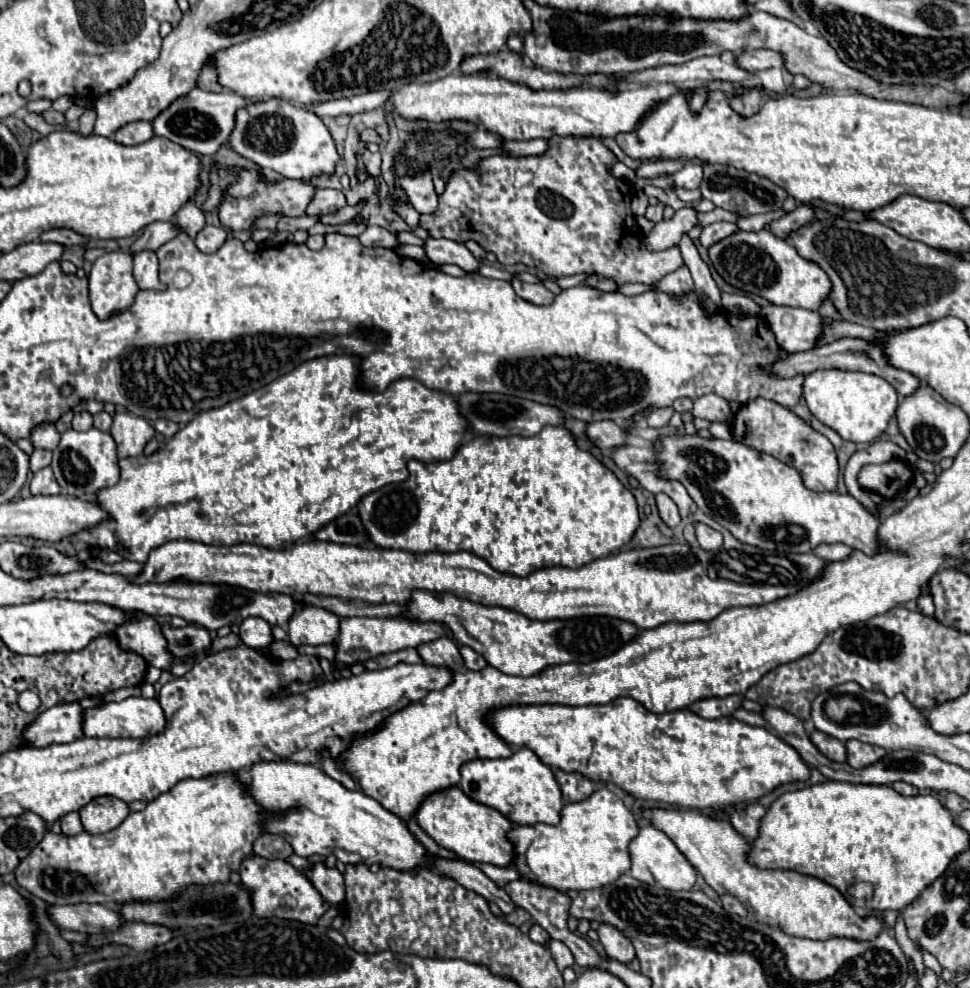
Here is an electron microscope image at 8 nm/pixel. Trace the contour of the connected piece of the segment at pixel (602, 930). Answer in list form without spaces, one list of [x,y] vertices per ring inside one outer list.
[[[603,923],[603,925],[599,925],[597,933],[599,933],[599,941],[605,947],[605,953],[609,959],[621,961],[625,965],[635,959],[635,949],[633,949],[631,941],[623,933],[619,933],[615,927]]]

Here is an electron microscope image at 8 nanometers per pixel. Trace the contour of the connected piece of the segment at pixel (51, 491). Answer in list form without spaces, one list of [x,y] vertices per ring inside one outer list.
[[[45,467],[33,475],[29,489],[31,489],[31,495],[57,495],[57,493],[61,493],[61,487],[57,485],[53,471],[49,467]]]

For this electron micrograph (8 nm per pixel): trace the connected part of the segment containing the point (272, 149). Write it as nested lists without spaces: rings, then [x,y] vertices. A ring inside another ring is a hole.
[[[283,99],[257,101],[245,109],[239,109],[237,125],[231,133],[229,145],[259,167],[269,167],[281,173],[285,179],[297,181],[309,181],[311,177],[319,175],[333,175],[339,163],[337,147],[323,121],[311,111]]]

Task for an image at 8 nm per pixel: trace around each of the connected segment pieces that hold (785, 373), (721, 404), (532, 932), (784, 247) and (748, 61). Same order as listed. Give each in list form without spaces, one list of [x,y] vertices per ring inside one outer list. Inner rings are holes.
[[[845,337],[845,339],[837,339],[833,343],[827,343],[827,345],[803,351],[803,353],[791,353],[789,357],[783,357],[779,363],[775,363],[771,367],[771,371],[779,377],[791,377],[797,373],[811,373],[817,369],[845,369],[845,371],[871,373],[871,375],[877,375],[877,377],[889,381],[895,387],[895,391],[903,397],[909,397],[909,393],[913,393],[913,389],[917,389],[917,385],[921,385],[921,381],[917,377],[913,377],[911,373],[889,365],[889,357],[885,355],[885,351],[881,347],[869,345],[861,337]]]
[[[703,395],[699,397],[695,403],[693,403],[693,415],[695,417],[701,417],[701,419],[707,419],[711,423],[727,423],[725,417],[731,417],[733,411],[729,407],[729,403],[719,397],[719,395]]]
[[[533,925],[529,929],[529,937],[531,937],[531,941],[535,941],[539,945],[549,945],[549,941],[551,941],[549,935],[547,935],[547,931],[541,925]]]
[[[767,229],[757,233],[737,231],[735,235],[709,247],[709,257],[727,283],[745,293],[759,295],[773,305],[789,305],[815,311],[823,305],[825,299],[829,299],[829,289],[833,289],[827,273],[819,265],[805,261],[787,239],[775,237]]]
[[[747,49],[737,55],[737,65],[741,65],[747,71],[759,73],[769,67],[783,67],[785,59],[781,53],[773,53],[773,49]]]

